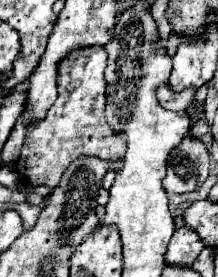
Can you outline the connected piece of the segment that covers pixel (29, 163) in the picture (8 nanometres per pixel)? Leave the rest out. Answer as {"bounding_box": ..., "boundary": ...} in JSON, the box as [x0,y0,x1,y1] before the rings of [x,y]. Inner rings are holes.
{"bounding_box":[16,46,124,186],"boundary":[[[102,46],[78,48],[60,62],[60,96],[56,104],[52,104],[52,108],[46,112],[42,122],[28,132],[26,144],[16,162],[16,172],[30,186],[56,186],[64,168],[78,156],[124,156],[124,144],[120,144],[120,138],[114,138],[104,120],[104,68],[106,52]]]}

